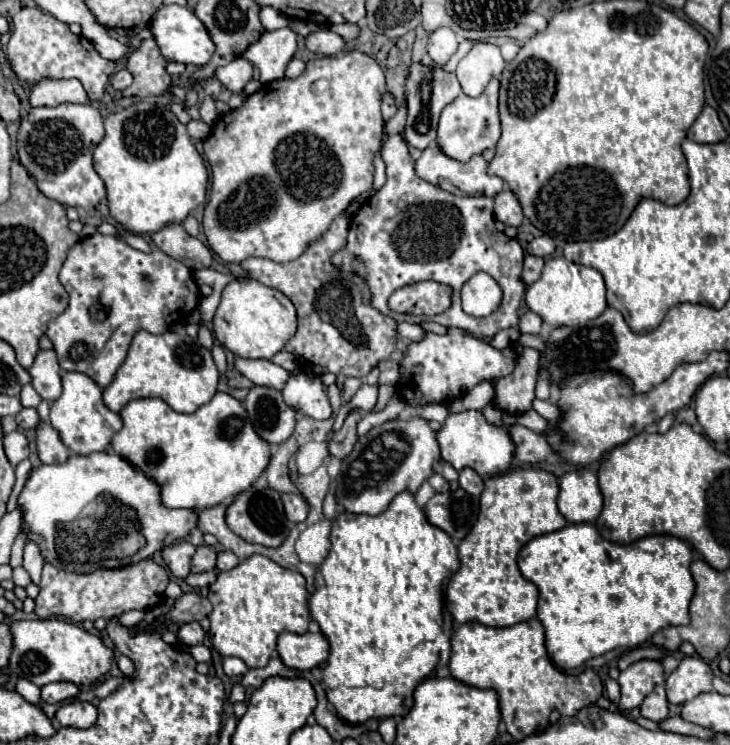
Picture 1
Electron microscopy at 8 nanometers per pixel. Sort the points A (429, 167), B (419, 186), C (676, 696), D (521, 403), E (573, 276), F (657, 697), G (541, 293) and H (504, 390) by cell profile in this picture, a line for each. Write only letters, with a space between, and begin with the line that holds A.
A
B
C
D H
E G
F

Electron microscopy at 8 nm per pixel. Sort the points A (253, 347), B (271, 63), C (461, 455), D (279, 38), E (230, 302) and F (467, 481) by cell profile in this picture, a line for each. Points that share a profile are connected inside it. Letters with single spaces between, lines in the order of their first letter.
A E
B D
C
F

